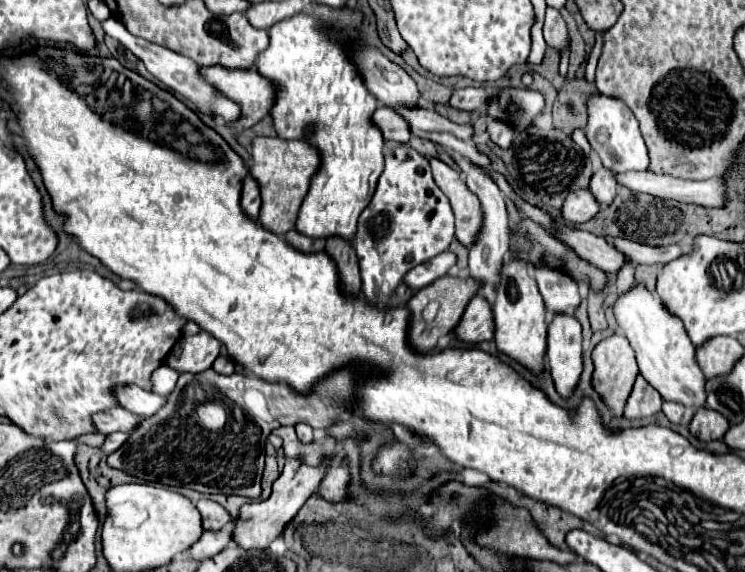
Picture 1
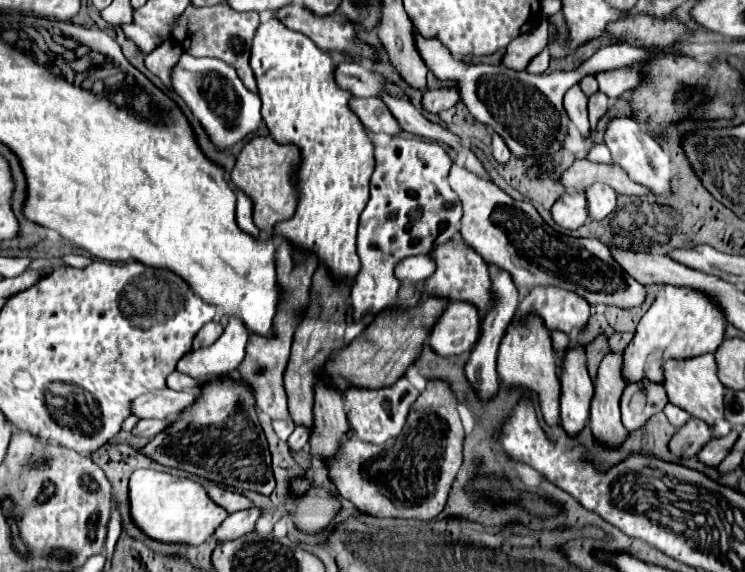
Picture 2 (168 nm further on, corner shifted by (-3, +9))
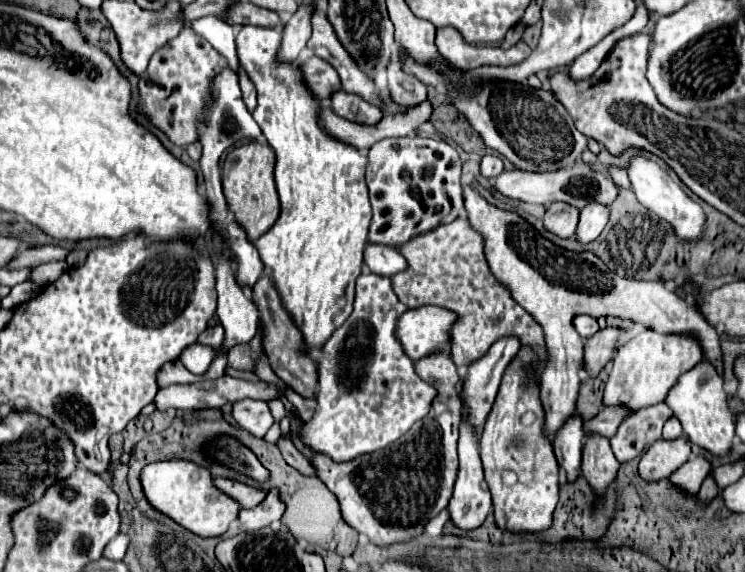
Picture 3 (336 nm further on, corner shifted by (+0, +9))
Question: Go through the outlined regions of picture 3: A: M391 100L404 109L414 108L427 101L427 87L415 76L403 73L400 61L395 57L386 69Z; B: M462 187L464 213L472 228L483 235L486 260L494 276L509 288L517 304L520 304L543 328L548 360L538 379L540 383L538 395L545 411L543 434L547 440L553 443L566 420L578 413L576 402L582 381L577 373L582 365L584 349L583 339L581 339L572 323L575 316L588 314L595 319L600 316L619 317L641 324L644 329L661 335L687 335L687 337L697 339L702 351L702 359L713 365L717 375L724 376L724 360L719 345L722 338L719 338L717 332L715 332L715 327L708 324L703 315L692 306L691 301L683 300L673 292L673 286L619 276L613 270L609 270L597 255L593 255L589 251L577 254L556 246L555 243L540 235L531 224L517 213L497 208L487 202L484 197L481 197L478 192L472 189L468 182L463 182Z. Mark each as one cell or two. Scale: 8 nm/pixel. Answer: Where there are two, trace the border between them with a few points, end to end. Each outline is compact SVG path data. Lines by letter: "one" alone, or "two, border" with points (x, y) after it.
A: one
B: one

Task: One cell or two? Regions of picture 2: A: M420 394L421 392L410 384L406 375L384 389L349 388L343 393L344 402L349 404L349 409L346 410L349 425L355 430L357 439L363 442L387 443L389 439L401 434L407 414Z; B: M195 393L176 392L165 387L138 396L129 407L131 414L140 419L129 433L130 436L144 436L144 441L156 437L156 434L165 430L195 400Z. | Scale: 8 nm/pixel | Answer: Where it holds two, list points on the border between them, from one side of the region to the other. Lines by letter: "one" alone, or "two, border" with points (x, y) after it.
A: one
B: two, border (172, 419), (142, 418), (140, 420)

